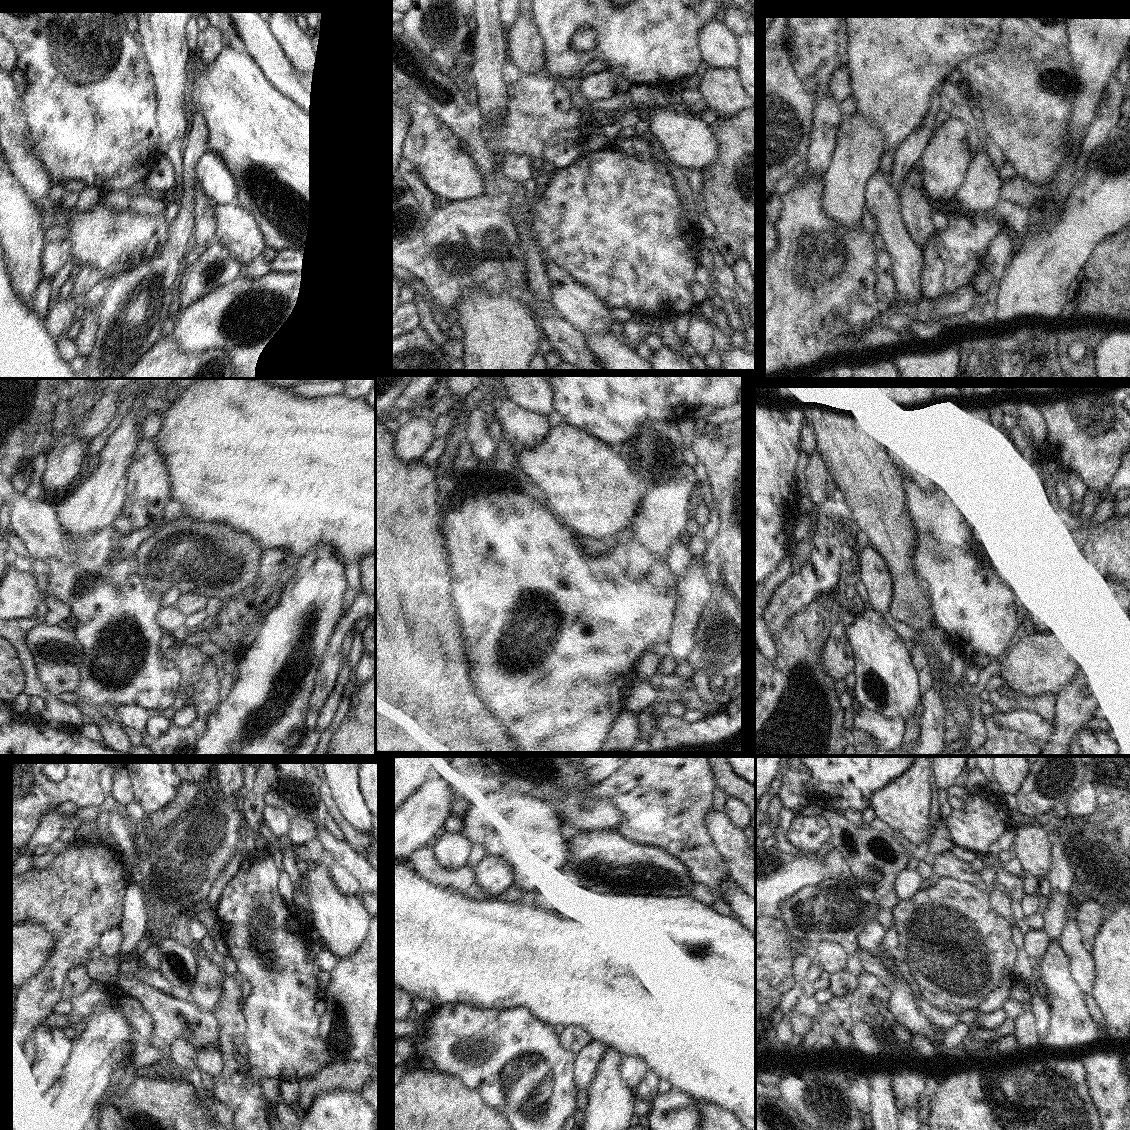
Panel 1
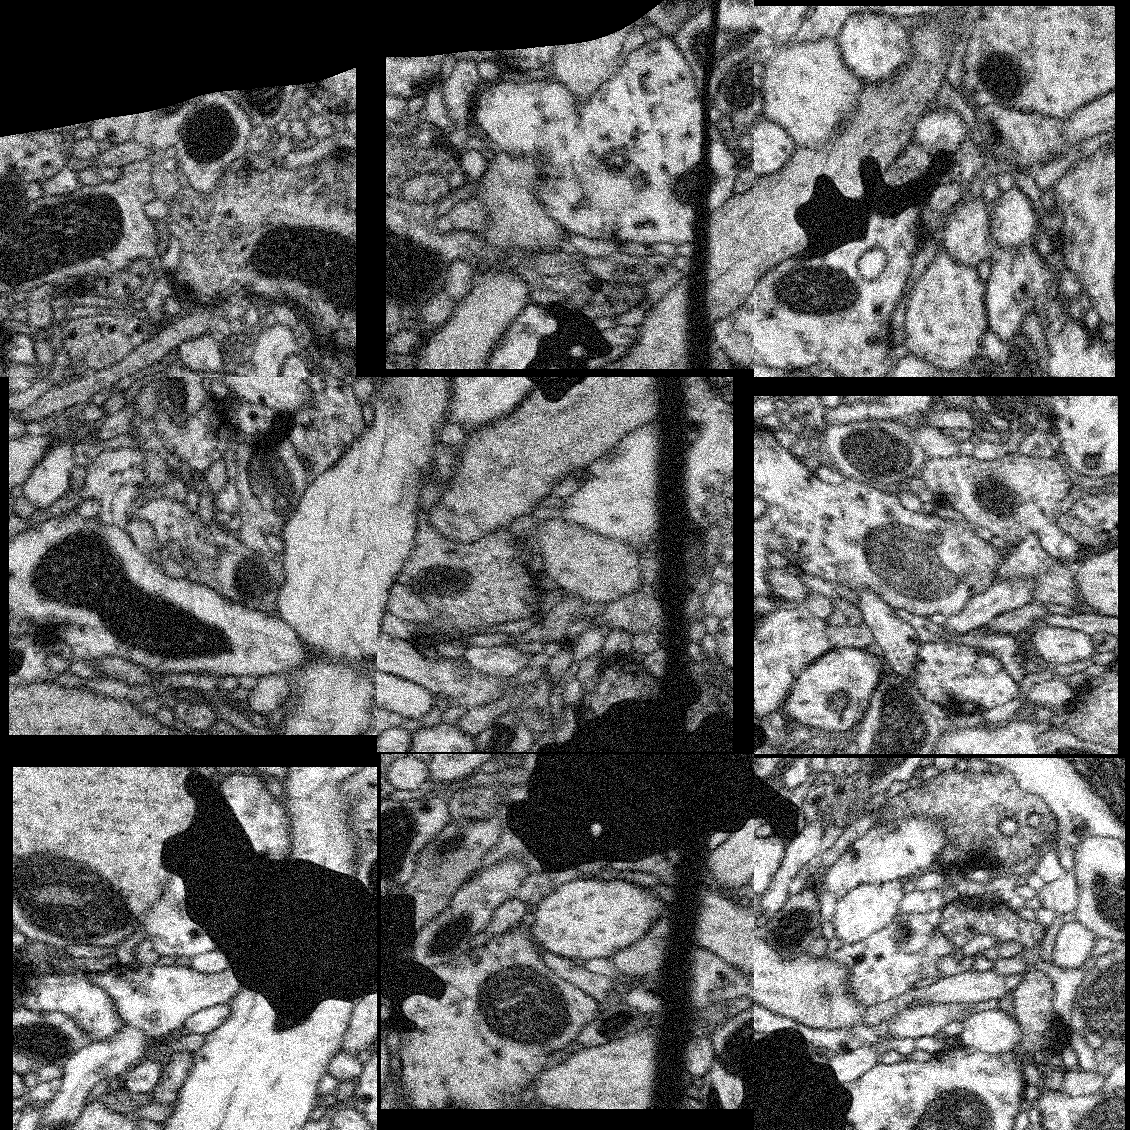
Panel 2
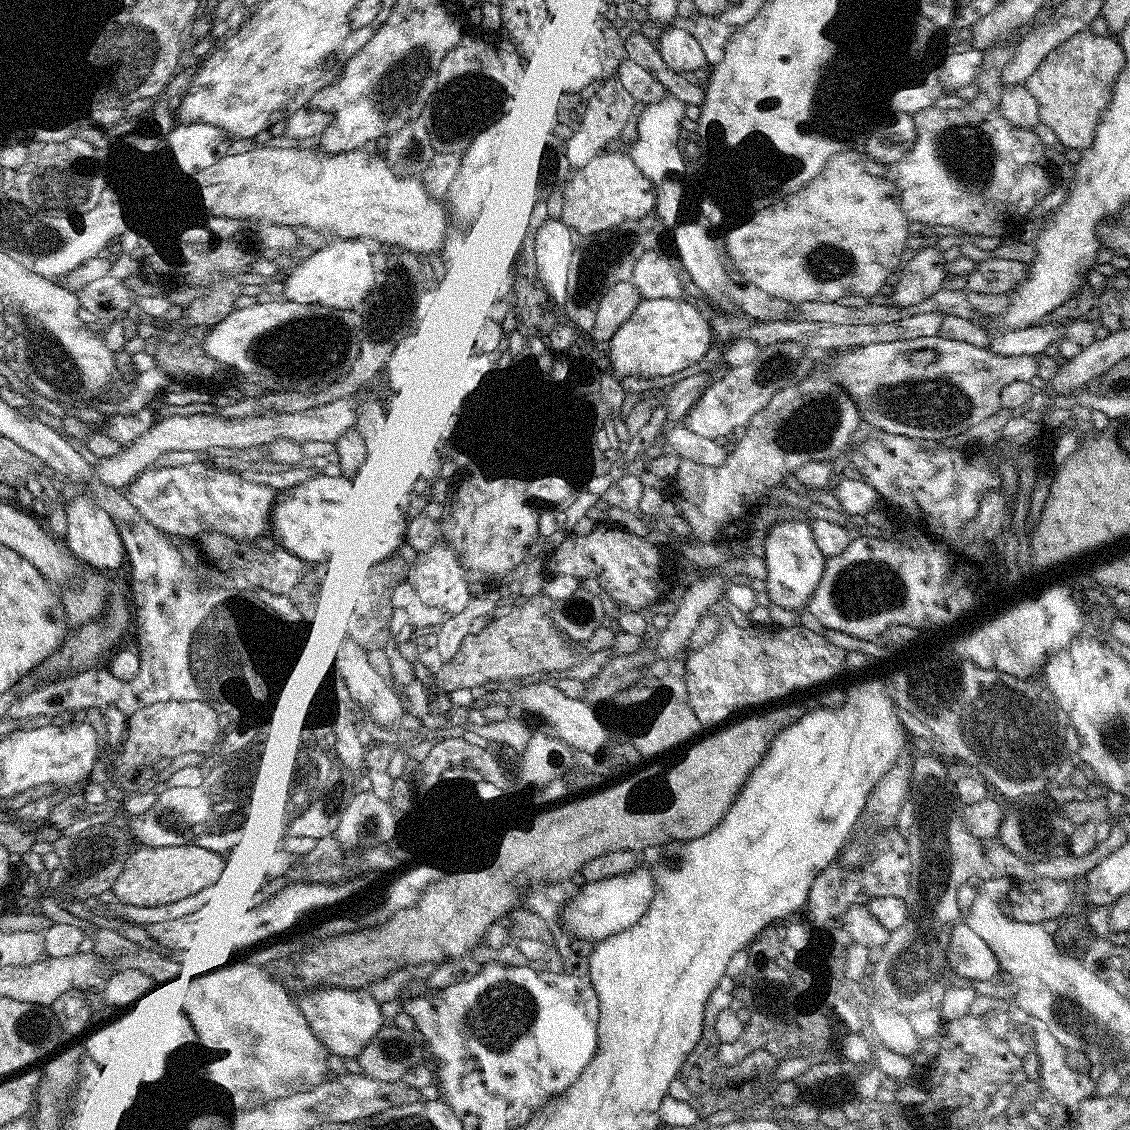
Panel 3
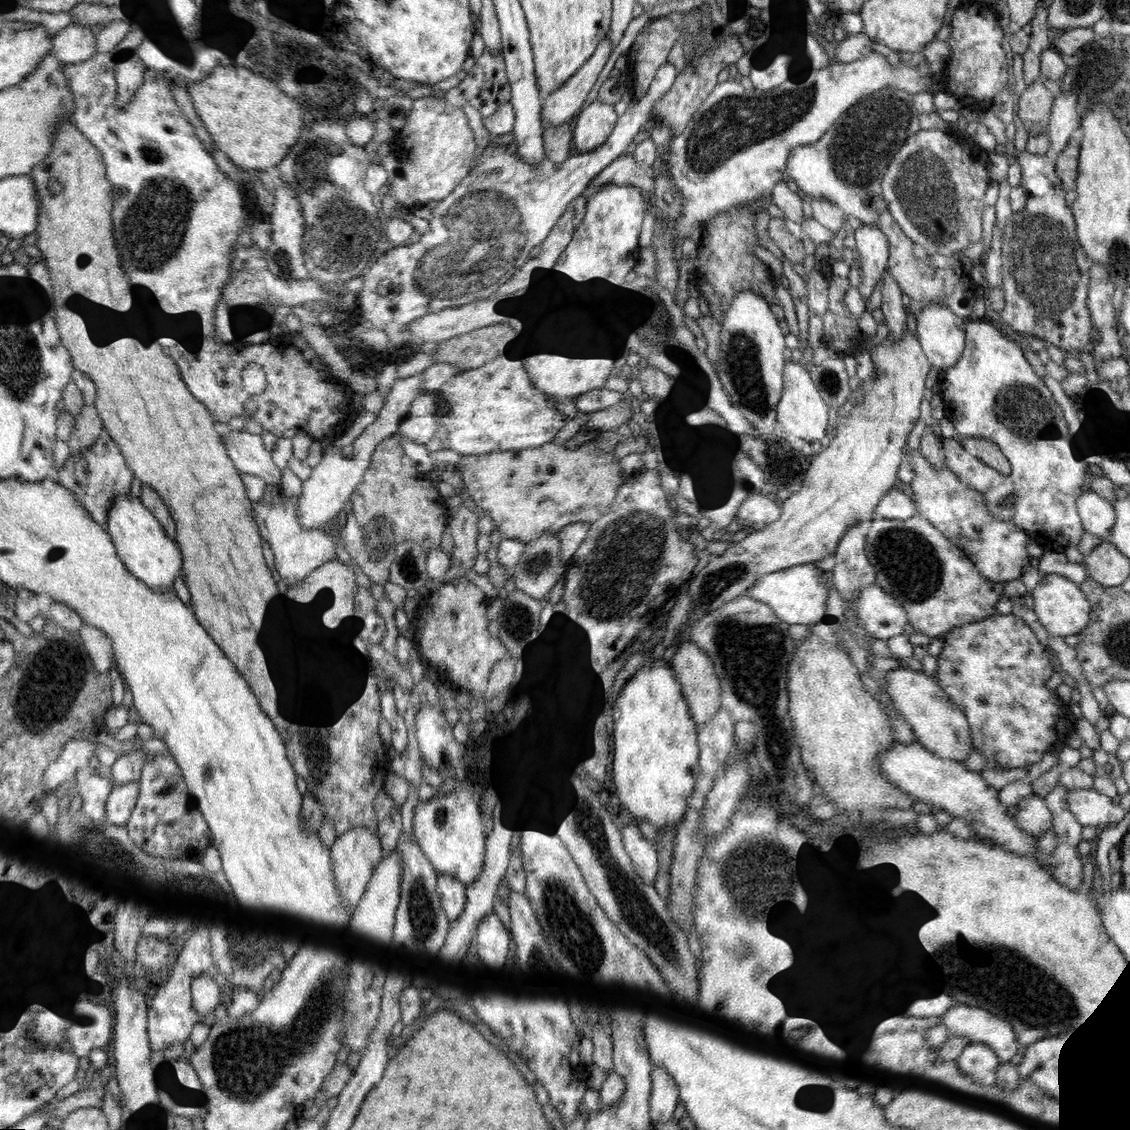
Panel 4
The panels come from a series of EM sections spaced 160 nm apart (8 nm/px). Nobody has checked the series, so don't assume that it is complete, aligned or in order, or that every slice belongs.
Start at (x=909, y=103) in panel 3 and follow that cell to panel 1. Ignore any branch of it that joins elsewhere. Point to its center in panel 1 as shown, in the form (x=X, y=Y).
(x=240, y=234)

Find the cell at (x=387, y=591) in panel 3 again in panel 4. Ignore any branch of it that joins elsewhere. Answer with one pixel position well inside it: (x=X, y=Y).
(x=473, y=351)

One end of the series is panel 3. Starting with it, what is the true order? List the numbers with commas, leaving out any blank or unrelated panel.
3, 4, 2, 1

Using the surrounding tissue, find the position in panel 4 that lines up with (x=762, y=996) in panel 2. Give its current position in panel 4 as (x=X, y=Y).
(x=842, y=522)

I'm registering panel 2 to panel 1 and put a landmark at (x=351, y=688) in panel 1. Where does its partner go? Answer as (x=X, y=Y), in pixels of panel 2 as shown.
(x=153, y=705)

